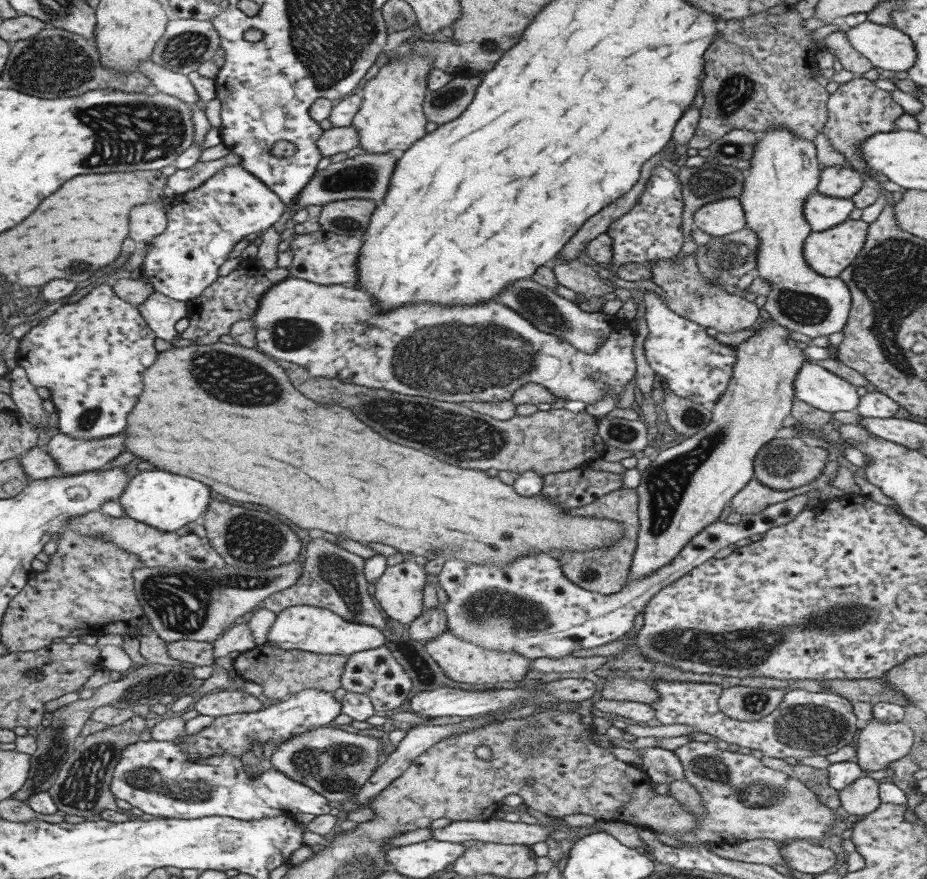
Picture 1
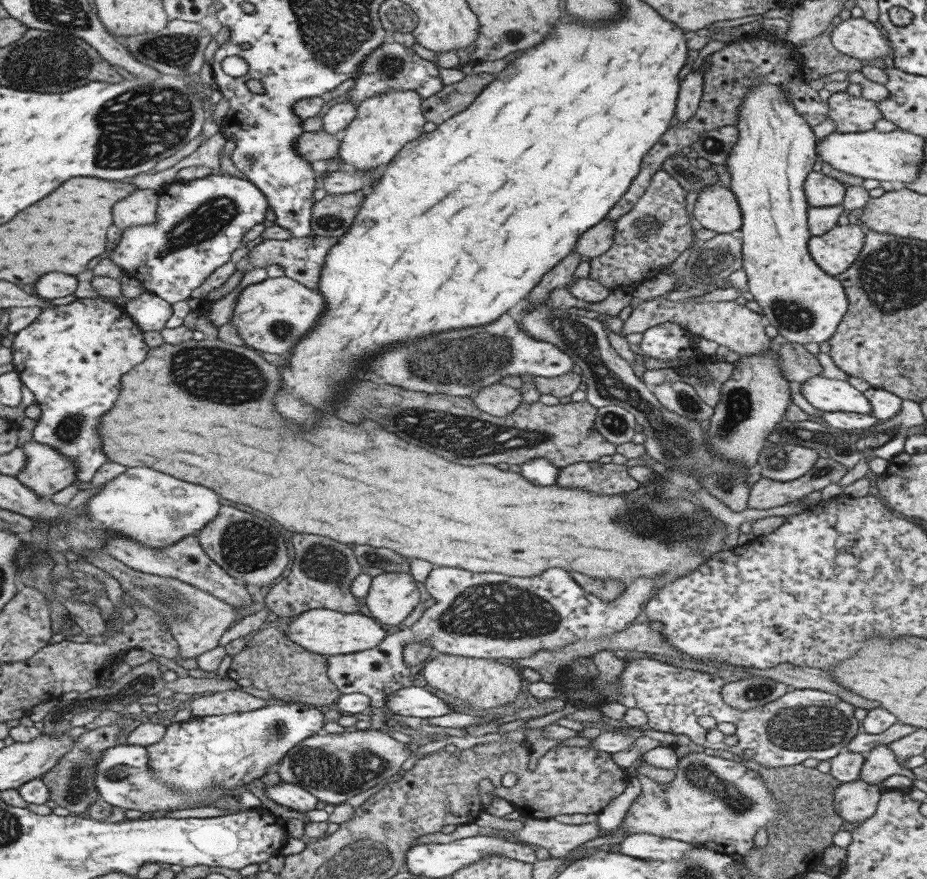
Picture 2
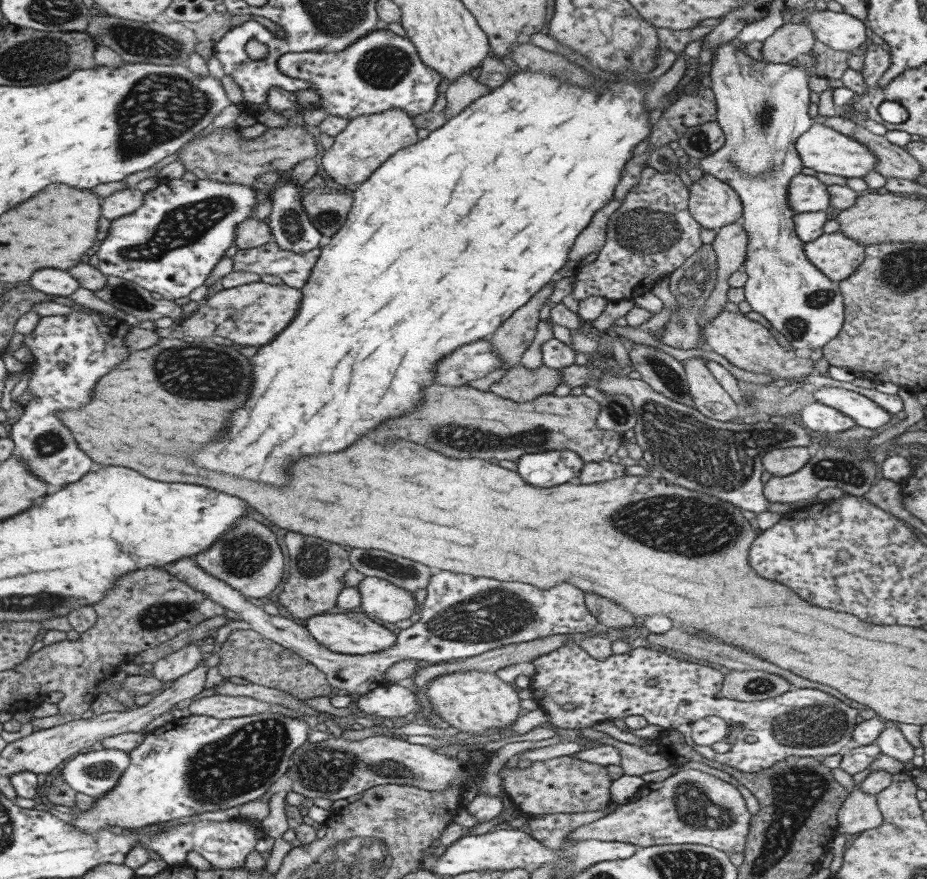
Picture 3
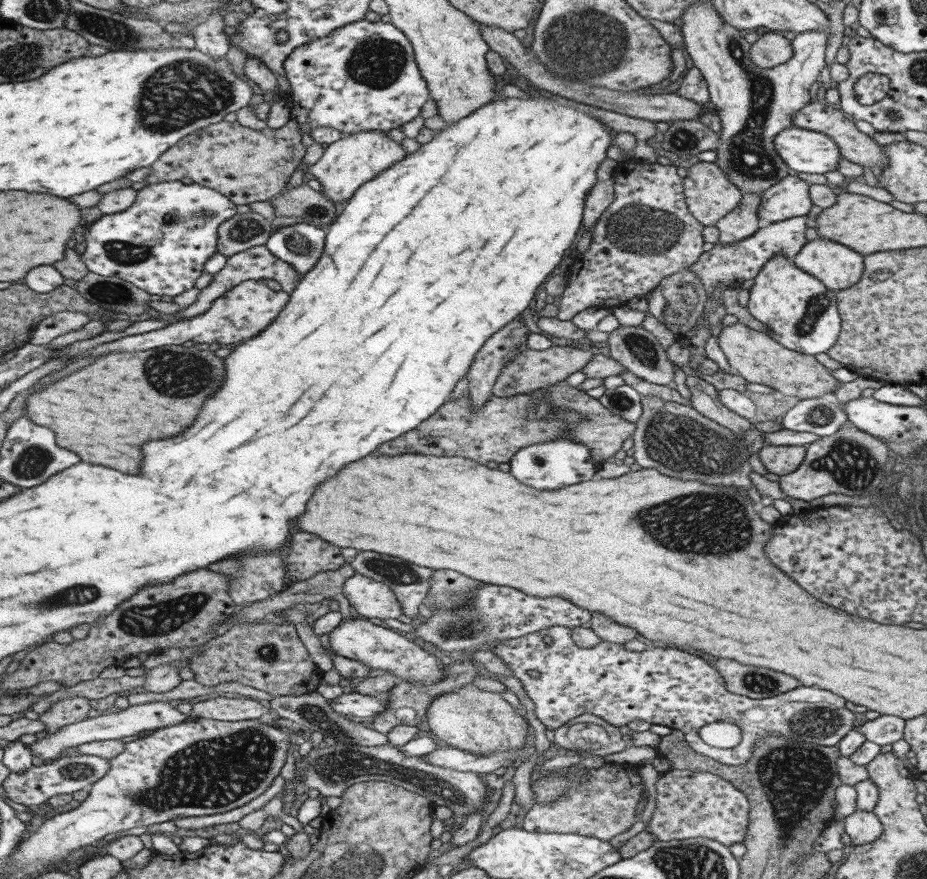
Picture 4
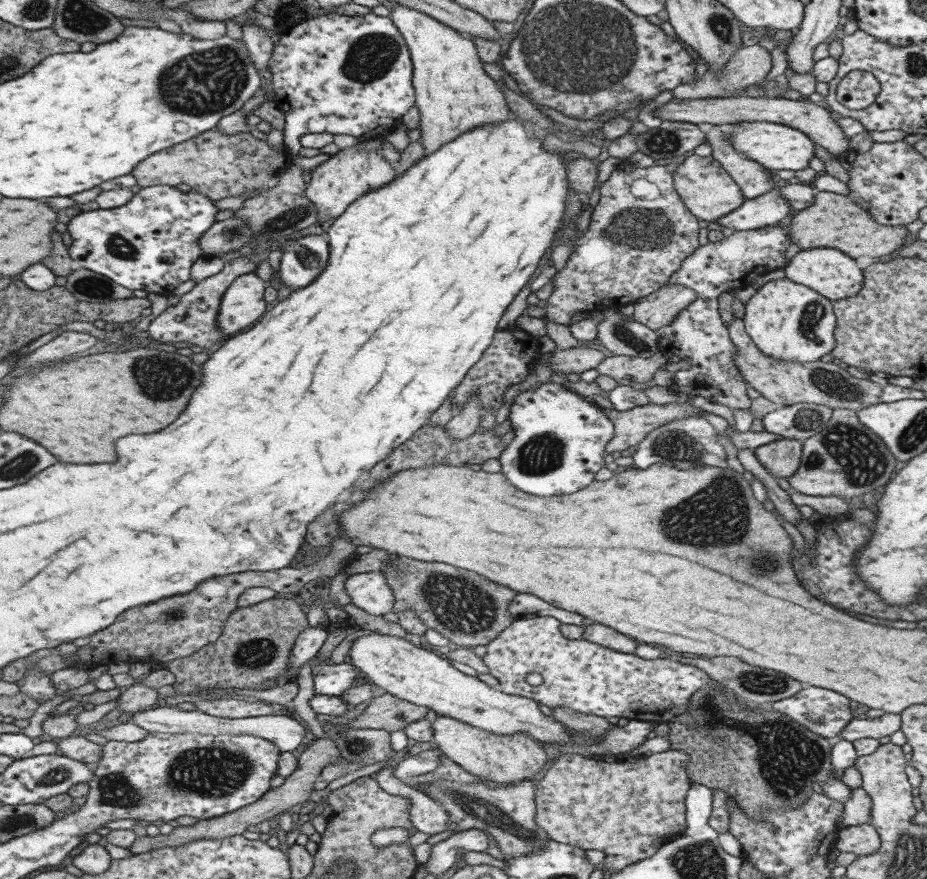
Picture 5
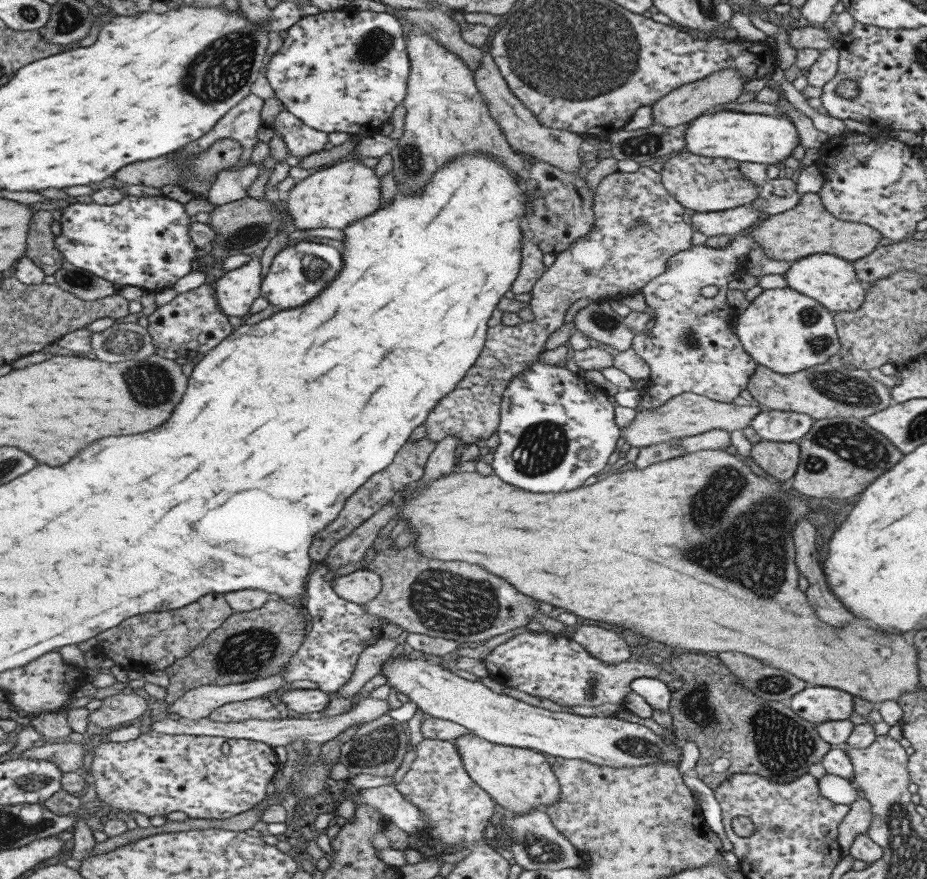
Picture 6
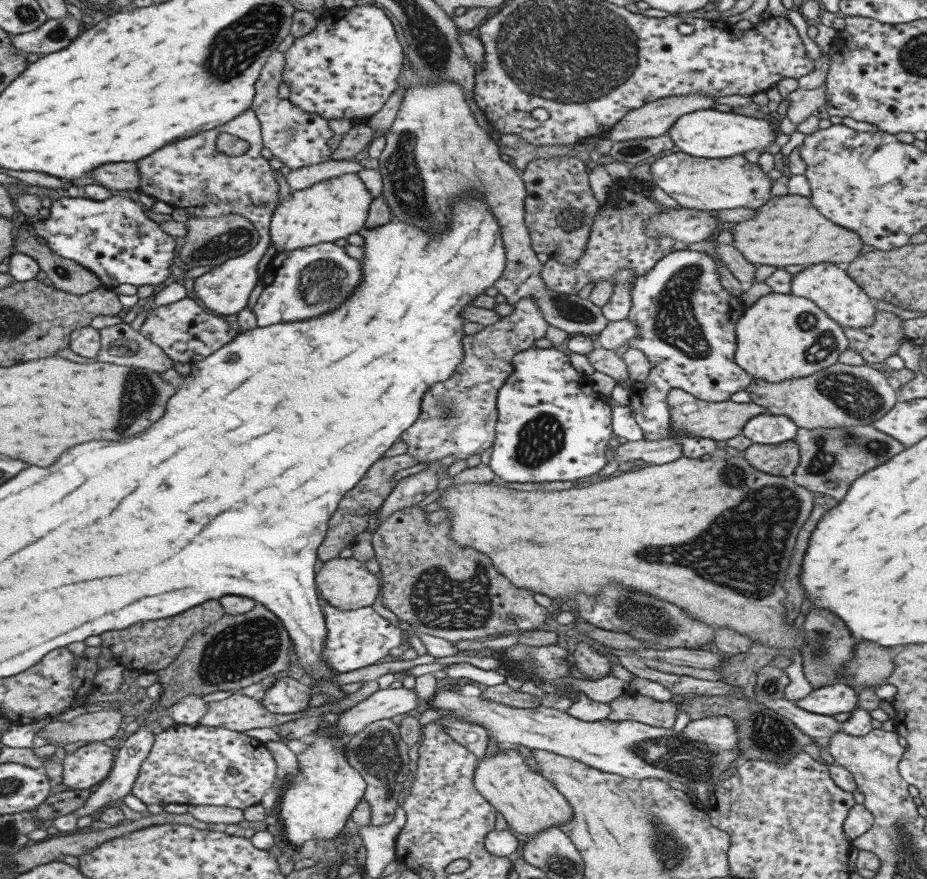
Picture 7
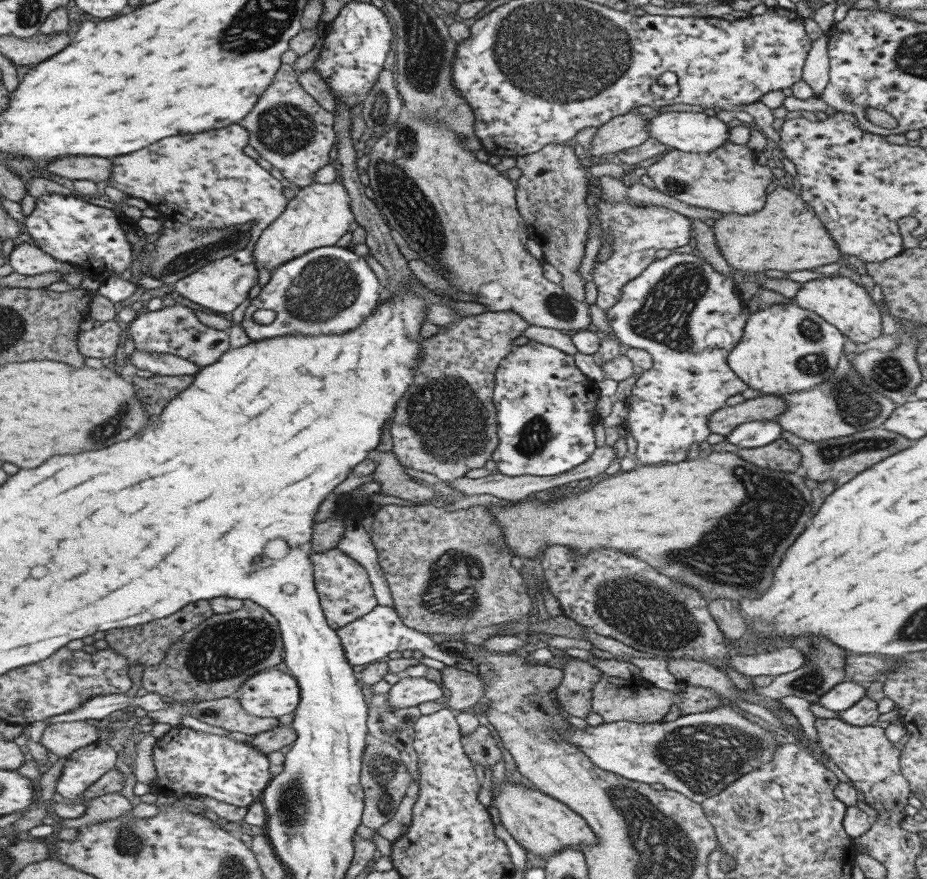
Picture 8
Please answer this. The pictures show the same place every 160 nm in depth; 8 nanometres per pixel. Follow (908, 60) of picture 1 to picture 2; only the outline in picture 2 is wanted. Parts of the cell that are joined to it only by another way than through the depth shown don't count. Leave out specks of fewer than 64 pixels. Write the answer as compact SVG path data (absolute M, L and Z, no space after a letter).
M863 17L839 22L830 32L830 41L835 50L864 63L892 54L881 28Z

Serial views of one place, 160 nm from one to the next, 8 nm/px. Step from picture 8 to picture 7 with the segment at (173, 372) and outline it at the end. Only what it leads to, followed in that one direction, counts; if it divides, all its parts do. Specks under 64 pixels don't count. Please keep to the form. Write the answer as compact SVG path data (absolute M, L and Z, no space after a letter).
M117 324L101 330L102 349L97 360L119 366L150 368L155 372L165 372L175 366L175 361L159 346L149 343L140 330L133 330L131 324Z

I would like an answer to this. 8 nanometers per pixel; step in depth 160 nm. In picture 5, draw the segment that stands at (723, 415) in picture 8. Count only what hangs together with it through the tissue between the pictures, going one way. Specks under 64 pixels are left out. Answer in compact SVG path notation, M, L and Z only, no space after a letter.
M681 399L677 403L655 405L645 403L629 410L616 411L599 407L612 422L614 433L612 439L604 446L605 452L620 452L639 444L651 431L676 418L698 416L700 409L689 401Z

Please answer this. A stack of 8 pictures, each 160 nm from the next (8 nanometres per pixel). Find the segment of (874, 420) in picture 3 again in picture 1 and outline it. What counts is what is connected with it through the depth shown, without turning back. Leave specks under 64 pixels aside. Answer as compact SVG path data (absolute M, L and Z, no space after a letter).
M804 362L799 367L793 392L795 398L805 404L831 413L854 412L859 399L853 384L811 362Z

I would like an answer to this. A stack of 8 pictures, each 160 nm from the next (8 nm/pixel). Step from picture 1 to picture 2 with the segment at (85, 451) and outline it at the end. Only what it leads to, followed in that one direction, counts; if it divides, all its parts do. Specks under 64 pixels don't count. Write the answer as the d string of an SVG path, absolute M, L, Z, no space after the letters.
M31 440L22 449L26 454L27 466L16 477L43 498L50 498L78 482L79 467L76 462L56 448Z

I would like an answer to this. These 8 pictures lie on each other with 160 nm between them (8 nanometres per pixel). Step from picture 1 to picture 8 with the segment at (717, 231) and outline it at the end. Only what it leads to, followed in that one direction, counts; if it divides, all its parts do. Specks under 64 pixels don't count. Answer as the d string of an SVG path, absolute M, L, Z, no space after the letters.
M725 141L709 152L681 152L670 149L662 152L661 158L646 167L646 174L654 182L656 190L689 207L705 208L725 214L749 215L758 212L766 202L765 189L771 184L772 172L767 165L758 164L755 152L746 145Z

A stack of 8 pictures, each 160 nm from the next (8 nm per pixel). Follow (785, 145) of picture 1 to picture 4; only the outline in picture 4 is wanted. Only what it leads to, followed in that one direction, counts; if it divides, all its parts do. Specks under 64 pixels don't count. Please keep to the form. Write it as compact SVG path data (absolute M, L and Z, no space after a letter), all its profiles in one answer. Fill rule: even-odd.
M697 1L684 8L680 14L681 36L684 49L689 54L695 68L701 73L706 82L709 102L717 110L721 128L718 137L716 152L717 166L725 173L725 176L735 185L741 193L763 194L769 186L773 186L778 180L786 177L789 168L777 156L774 151L772 138L780 130L795 127L792 126L792 116L809 103L809 85L818 79L822 71L823 51L828 34L825 31L805 31L796 33L791 41L792 55L783 64L773 68L757 68L750 62L750 44L746 41L745 30L729 26L713 8L711 3ZM775 253L753 280L746 309L767 329L767 337L787 350L811 356L826 353L832 347L840 332L835 290L827 290L819 280L797 269L781 253Z

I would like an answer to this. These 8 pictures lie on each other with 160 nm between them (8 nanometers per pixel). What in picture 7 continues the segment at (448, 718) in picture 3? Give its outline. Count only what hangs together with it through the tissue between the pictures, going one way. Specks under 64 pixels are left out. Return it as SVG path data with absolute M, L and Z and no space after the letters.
M497 750L494 756L479 758L473 776L472 783L477 792L503 816L507 828L519 834L535 836L551 827L560 828L573 819L565 797L537 771L530 770L525 758L515 750Z

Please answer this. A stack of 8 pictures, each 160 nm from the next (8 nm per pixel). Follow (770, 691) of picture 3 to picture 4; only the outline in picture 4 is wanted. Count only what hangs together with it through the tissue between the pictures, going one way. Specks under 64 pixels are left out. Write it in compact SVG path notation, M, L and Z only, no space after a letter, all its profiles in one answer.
M717 658L712 666L720 674L724 688L737 696L758 700L798 688L795 678L781 672L739 664L726 658Z

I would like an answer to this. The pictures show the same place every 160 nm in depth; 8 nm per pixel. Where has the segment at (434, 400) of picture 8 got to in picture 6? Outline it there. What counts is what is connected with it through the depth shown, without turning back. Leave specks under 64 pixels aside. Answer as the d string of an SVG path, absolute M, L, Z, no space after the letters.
M648 164L638 165L635 172L627 173L616 170L601 178L594 192L591 208L594 224L590 232L569 245L567 250L554 255L553 264L546 268L531 287L528 309L532 312L533 320L522 322L517 326L498 325L487 328L483 348L479 351L472 366L455 385L455 388L437 401L422 422L425 437L431 442L437 443L447 434L452 434L462 444L473 444L477 440L489 438L496 432L499 424L499 403L505 385L544 350L543 344L547 338L563 325L563 315L568 306L579 298L587 298L593 303L621 300L630 292L639 291L649 280L660 275L665 269L665 262L671 256L693 245L691 241L696 233L681 218L685 213L685 208L681 207L664 190L660 183L659 173L649 169Z

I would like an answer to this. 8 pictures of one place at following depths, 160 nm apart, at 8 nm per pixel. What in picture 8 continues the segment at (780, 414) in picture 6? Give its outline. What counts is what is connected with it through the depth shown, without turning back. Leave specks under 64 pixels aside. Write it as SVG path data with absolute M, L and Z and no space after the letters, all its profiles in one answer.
M757 420L736 426L727 436L724 436L724 440L729 444L735 444L739 449L757 448L777 440L781 430L776 421Z

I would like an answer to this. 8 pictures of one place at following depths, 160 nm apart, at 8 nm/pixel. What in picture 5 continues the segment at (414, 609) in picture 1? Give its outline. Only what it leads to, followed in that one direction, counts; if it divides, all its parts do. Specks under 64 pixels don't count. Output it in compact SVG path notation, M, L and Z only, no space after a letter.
M371 571L349 575L343 586L351 603L367 614L382 616L393 606L391 587L380 572Z

